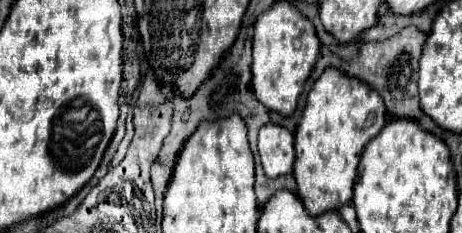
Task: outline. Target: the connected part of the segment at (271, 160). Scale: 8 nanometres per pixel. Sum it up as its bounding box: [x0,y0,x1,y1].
[259,124,293,178]

